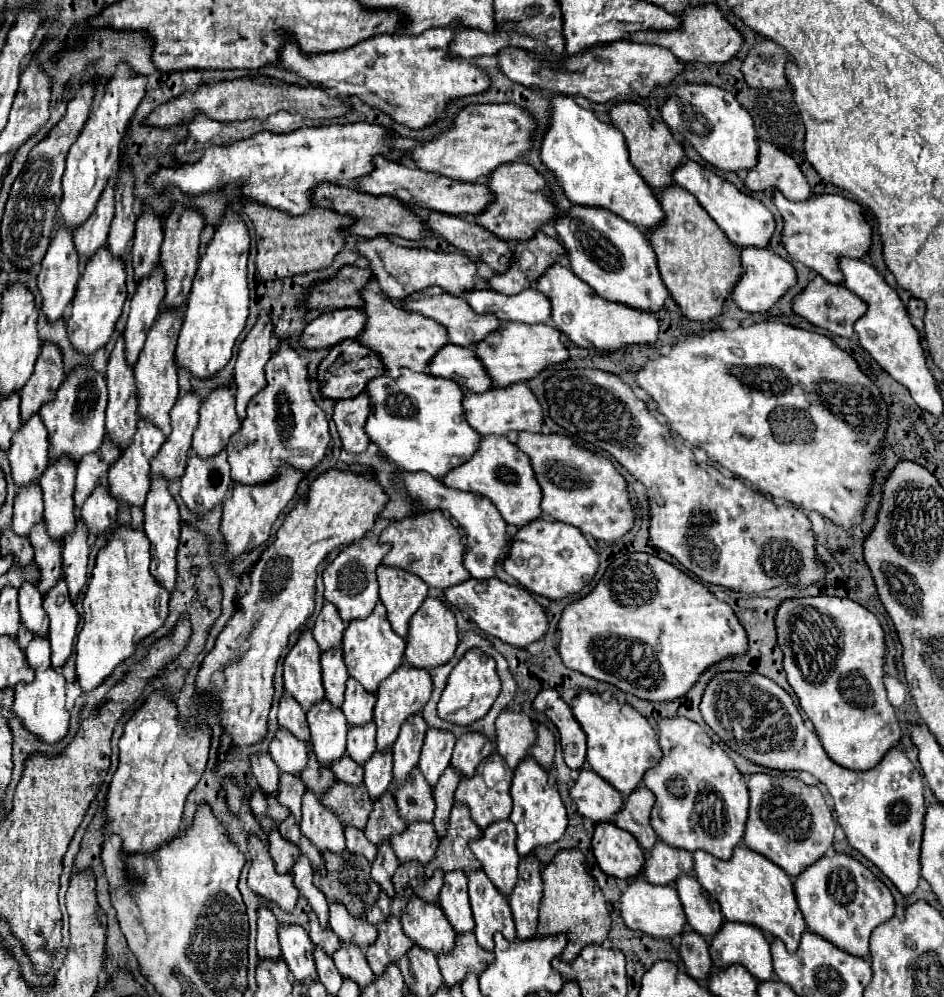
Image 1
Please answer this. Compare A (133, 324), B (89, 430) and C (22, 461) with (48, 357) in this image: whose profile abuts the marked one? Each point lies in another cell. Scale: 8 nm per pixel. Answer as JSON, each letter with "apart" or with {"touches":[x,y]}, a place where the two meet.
{"A":"apart","B":{"touches":[54,395]},"C":{"touches":[29,417]}}

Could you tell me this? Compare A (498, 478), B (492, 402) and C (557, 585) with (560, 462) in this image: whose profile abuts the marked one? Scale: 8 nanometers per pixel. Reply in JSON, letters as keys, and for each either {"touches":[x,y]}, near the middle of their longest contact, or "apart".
{"A":{"touches":[533,471]},"B":{"touches":[528,431]},"C":{"touches":[575,527]}}

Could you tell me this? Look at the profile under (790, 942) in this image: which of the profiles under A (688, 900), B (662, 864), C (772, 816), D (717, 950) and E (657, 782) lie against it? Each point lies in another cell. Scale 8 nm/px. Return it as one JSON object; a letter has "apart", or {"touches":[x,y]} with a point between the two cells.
{"A":{"touches":[710,894]},"B":{"touches":[693,862]},"C":{"touches":[768,859]},"D":{"touches":[751,925]},"E":{"touches":[715,856]}}

